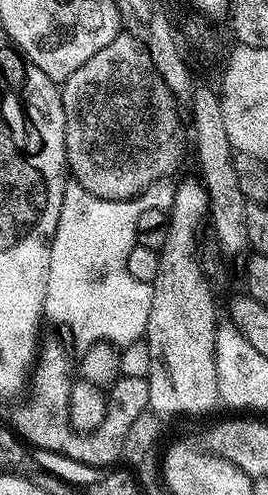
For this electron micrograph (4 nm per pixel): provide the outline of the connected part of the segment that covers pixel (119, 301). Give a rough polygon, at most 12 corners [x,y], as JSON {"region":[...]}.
{"region":[[67,181],[44,314],[86,351],[145,335],[136,216],[175,183],[101,198]]}

